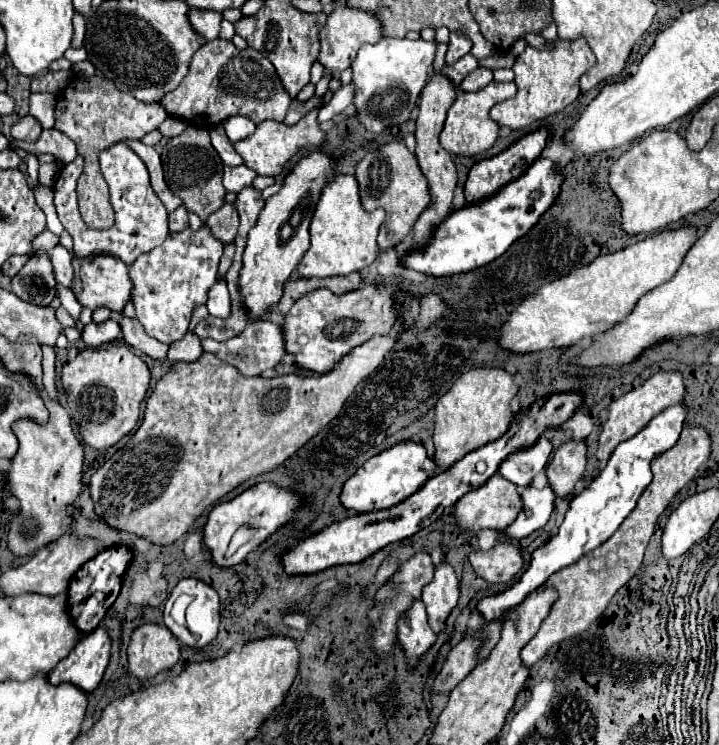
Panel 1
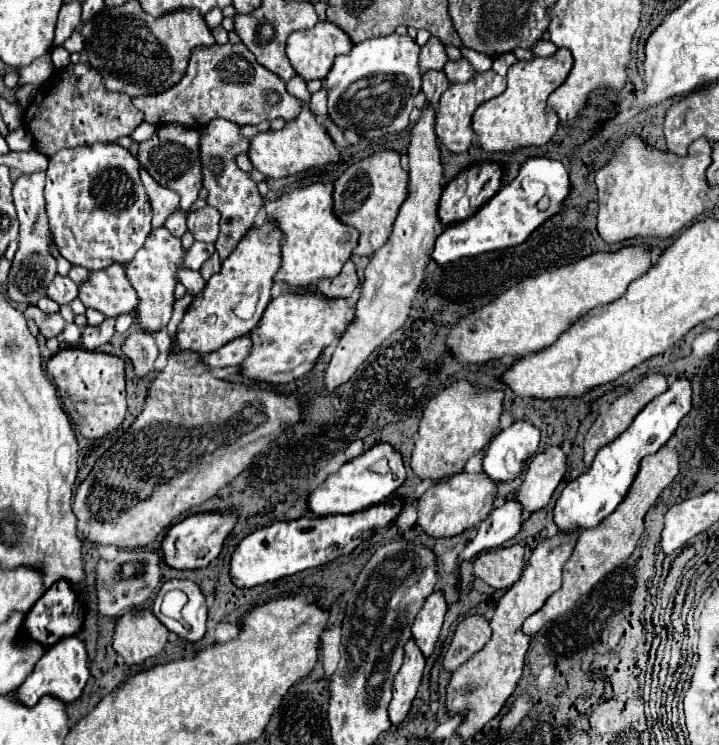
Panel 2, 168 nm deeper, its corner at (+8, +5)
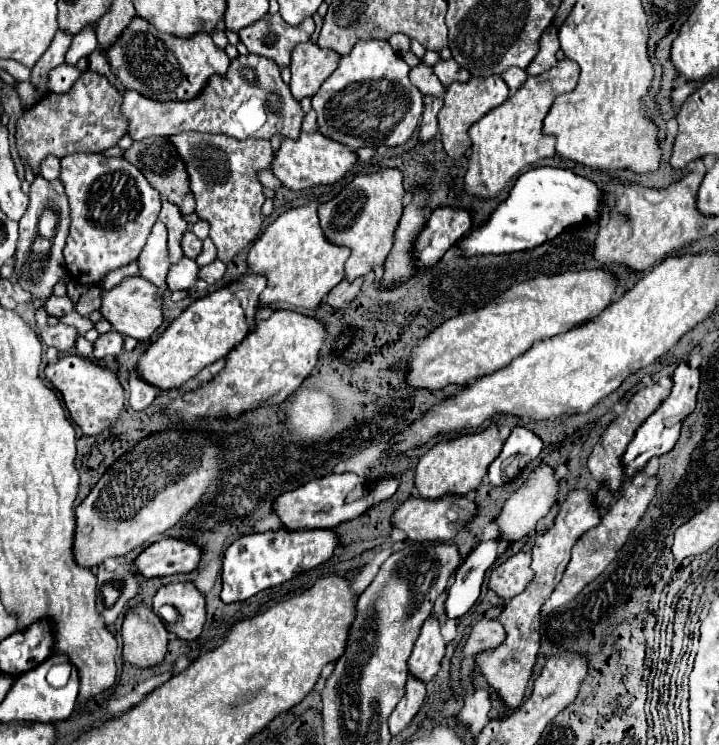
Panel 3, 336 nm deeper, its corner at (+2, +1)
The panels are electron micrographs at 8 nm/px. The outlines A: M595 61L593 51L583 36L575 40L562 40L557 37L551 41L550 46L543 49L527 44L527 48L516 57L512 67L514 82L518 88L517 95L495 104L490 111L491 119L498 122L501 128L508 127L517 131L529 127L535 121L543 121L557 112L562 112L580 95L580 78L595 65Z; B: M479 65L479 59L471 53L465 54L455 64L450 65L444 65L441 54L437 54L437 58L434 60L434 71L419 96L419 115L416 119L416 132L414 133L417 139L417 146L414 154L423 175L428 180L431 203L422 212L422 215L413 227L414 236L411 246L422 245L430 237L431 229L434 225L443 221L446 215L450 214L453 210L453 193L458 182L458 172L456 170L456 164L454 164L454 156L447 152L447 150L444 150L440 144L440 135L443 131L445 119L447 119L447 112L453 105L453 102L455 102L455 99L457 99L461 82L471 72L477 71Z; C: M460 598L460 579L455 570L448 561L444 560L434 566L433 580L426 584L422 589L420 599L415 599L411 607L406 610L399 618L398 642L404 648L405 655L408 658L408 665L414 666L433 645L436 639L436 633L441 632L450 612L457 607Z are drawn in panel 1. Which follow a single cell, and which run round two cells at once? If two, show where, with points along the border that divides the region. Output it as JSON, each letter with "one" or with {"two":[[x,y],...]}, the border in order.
{"A":"one","B":{"two":[[433,72],[443,72],[458,88]]},"C":{"two":[[420,599],[426,610],[428,624],[435,633]]}}

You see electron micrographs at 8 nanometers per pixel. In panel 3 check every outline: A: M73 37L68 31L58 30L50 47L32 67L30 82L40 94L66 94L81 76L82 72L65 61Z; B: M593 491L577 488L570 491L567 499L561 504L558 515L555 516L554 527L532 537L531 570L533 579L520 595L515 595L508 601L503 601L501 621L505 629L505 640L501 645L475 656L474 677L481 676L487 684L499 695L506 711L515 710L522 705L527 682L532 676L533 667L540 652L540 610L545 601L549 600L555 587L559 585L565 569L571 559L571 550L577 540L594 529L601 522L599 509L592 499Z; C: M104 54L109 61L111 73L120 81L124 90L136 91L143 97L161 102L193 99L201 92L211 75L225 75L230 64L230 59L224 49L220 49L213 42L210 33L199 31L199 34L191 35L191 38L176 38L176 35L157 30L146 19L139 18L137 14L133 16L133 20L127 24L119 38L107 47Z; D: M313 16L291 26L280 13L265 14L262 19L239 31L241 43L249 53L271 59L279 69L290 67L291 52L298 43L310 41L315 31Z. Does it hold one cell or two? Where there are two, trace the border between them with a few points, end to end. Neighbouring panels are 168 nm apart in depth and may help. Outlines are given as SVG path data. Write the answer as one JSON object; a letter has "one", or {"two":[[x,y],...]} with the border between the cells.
{"A":{"two":[[66,62],[58,64],[45,76],[46,91]]},"B":"one","C":"one","D":"one"}

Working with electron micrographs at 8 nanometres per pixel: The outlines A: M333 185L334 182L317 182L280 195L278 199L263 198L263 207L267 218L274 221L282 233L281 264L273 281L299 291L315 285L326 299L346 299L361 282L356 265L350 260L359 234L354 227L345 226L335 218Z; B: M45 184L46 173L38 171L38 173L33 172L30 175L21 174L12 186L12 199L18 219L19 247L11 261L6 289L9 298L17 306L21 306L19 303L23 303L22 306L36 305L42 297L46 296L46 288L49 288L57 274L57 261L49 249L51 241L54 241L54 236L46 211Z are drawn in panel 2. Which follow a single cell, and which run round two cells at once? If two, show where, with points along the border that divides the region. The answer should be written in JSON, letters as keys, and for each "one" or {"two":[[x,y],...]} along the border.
{"A":{"two":[[349,260],[336,275],[322,279],[318,285]]},"B":"one"}

